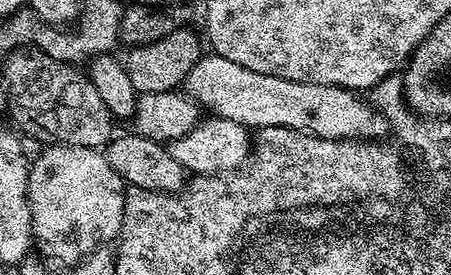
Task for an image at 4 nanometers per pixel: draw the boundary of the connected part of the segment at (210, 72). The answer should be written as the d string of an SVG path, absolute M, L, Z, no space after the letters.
M215 52L205 53L190 68L186 79L186 94L199 102L205 111L215 117L234 120L249 128L285 126L291 130L305 130L320 138L337 140L380 140L390 127L384 115L377 112L363 97L341 86L323 86L286 80L282 76L266 76L262 72L250 72L234 60Z

